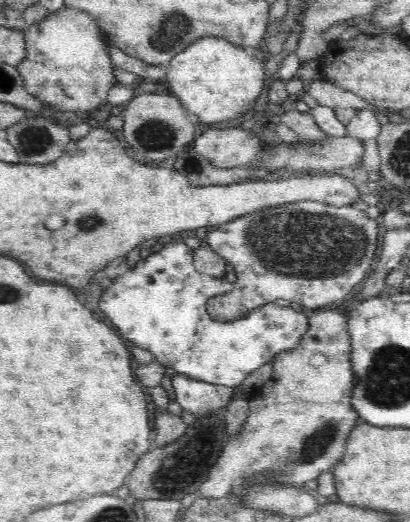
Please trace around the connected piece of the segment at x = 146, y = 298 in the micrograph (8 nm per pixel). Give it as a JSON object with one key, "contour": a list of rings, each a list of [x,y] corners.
{"contour":[[[174,242],[174,244],[166,244],[160,252],[154,252],[148,258],[141,259],[132,269],[128,269],[127,272],[124,272],[121,276],[118,276],[114,281],[112,286],[103,292],[102,297],[100,298],[100,302],[98,302],[98,306],[100,306],[100,310],[108,316],[108,320],[114,324],[116,330],[120,332],[120,336],[125,340],[130,340],[136,346],[140,348],[144,348],[149,350],[152,354],[154,354],[156,360],[164,365],[165,367],[174,368],[176,373],[180,373],[186,375],[187,377],[208,382],[210,384],[222,385],[222,386],[230,386],[236,388],[236,386],[241,385],[244,380],[246,380],[246,376],[250,374],[256,368],[260,368],[260,366],[266,364],[270,360],[274,360],[275,356],[282,351],[290,350],[294,348],[298,341],[302,340],[302,336],[306,334],[306,330],[308,330],[308,317],[309,312],[297,312],[294,311],[291,307],[280,307],[274,303],[264,304],[259,308],[252,310],[248,315],[245,315],[244,318],[235,320],[233,322],[228,323],[220,323],[217,320],[212,319],[207,312],[207,302],[213,297],[218,297],[218,294],[224,294],[224,292],[228,293],[232,291],[232,284],[223,278],[214,278],[212,276],[208,276],[206,274],[200,273],[194,270],[194,266],[192,263],[192,254],[194,254],[194,244],[192,246],[186,246],[186,244],[182,244],[182,242]]]}

